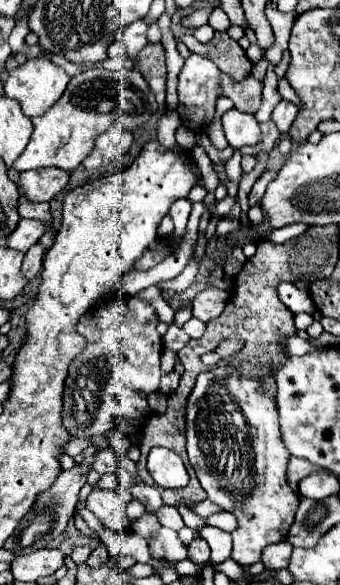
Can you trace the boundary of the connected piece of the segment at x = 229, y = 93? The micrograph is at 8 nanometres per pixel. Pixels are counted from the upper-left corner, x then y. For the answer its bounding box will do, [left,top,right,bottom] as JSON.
[221,73,263,113]

